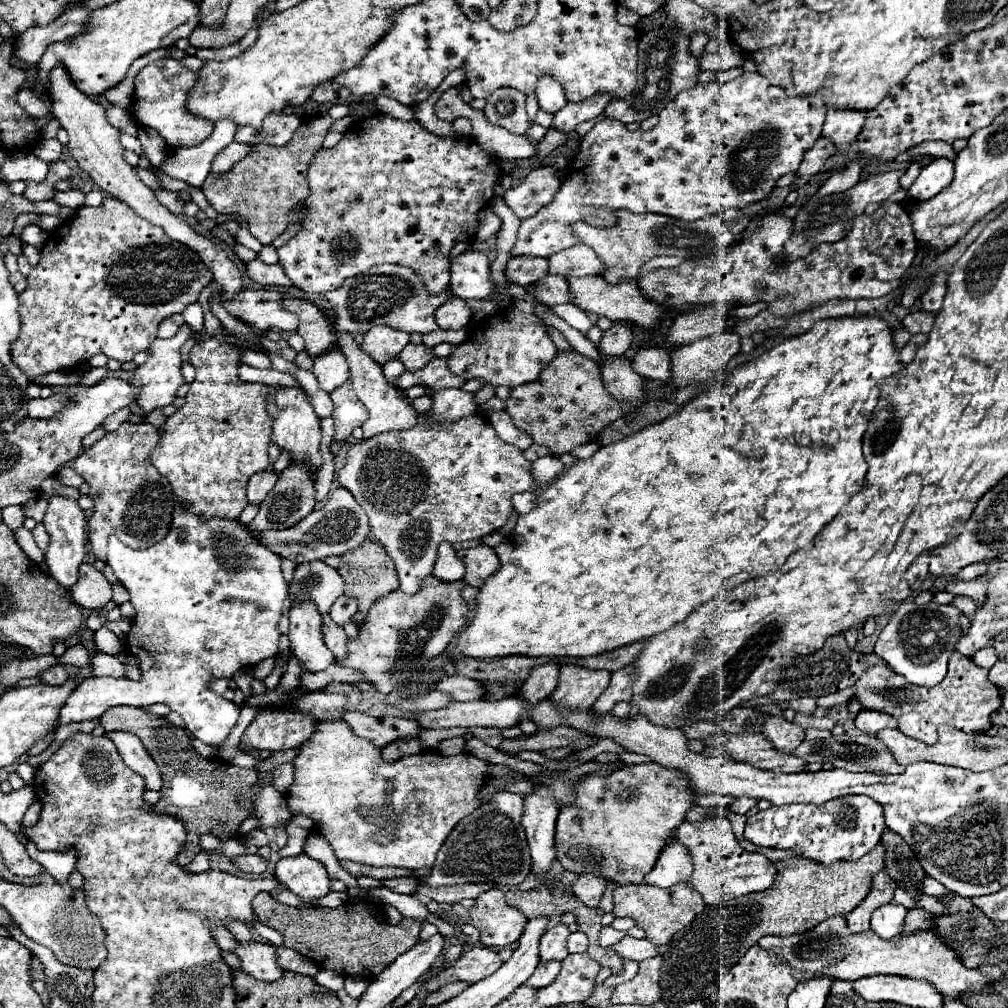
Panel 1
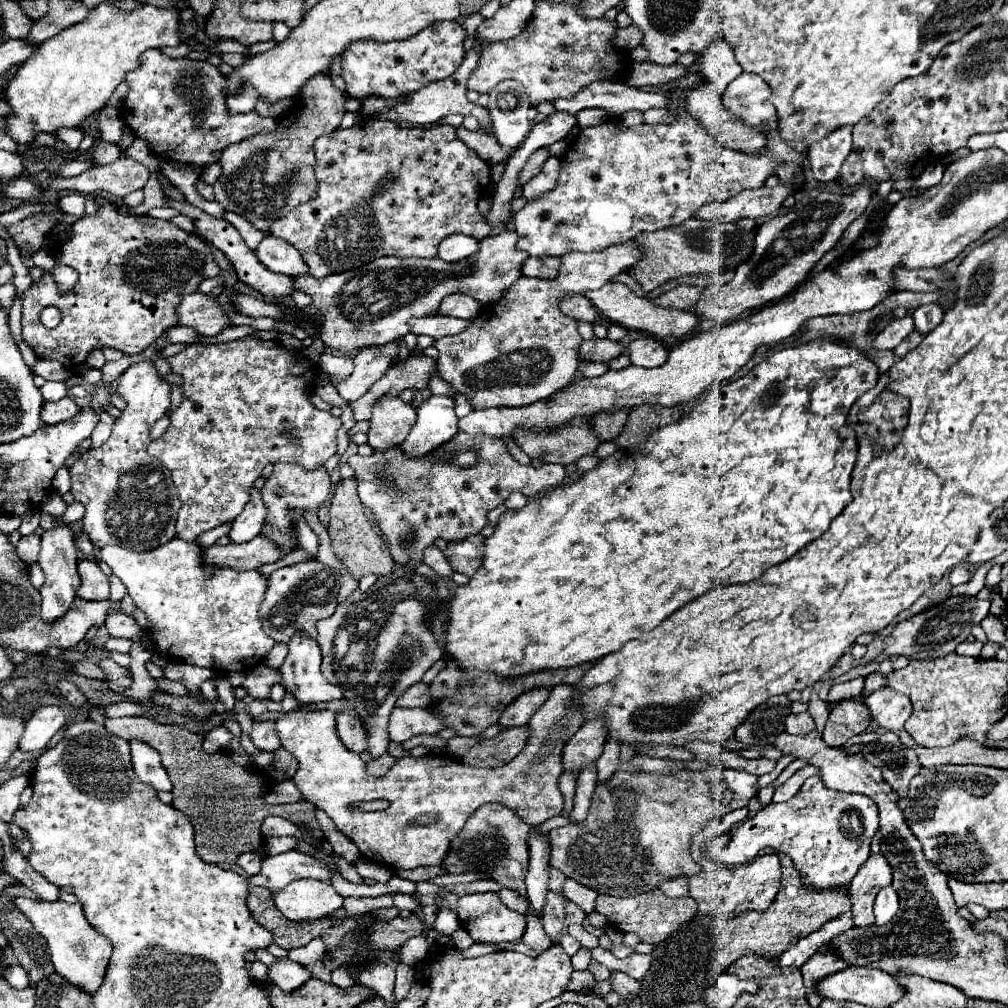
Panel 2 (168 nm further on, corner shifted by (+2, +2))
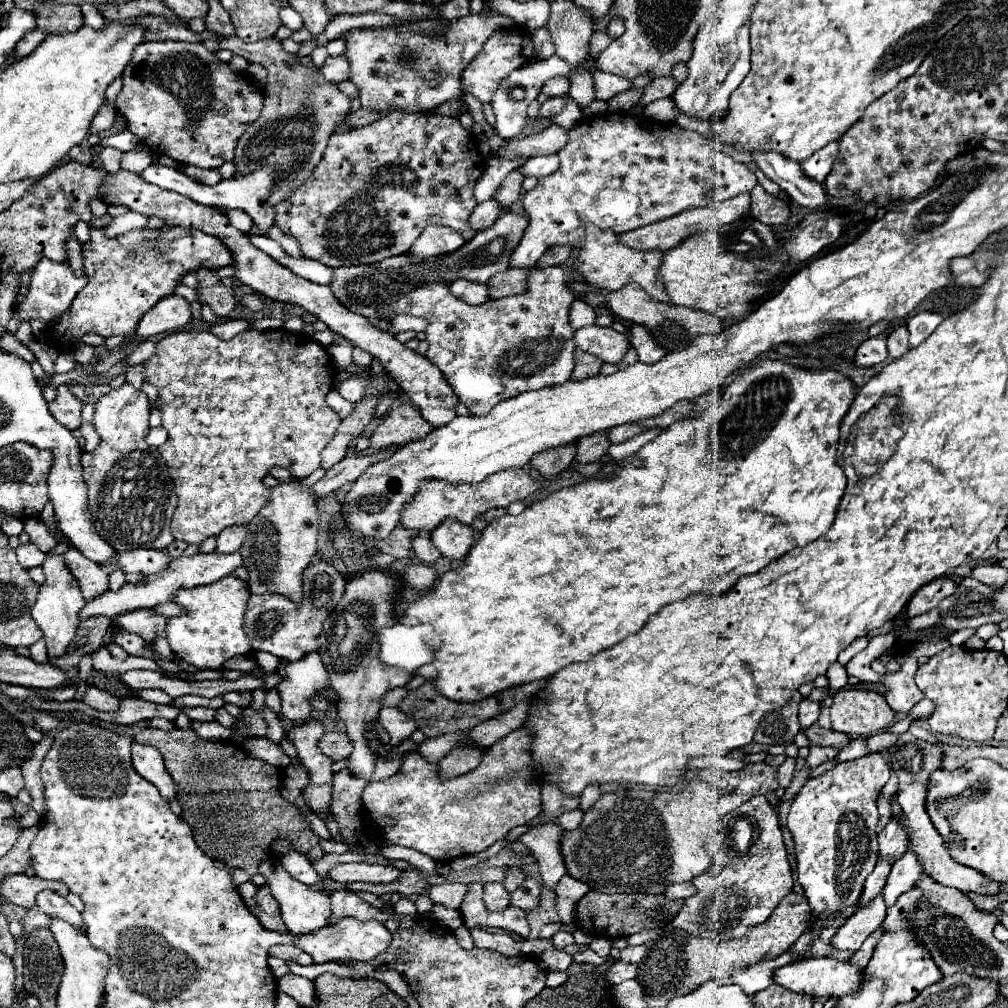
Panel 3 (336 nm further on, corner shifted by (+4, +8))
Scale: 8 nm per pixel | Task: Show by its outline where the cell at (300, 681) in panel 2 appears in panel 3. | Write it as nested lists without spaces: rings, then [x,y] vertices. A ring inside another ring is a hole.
[[[319,654],[305,656],[305,660],[287,662],[287,666],[279,668],[277,672],[285,676],[277,688],[283,702],[281,714],[289,722],[305,722],[311,714],[311,704],[307,704],[307,696],[311,696],[311,692],[321,692],[329,682],[327,670],[323,668]]]

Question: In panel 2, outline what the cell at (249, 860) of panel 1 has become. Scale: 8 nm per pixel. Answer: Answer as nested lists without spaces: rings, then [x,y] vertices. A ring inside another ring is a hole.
[[[289,850],[275,856],[265,856],[261,864],[261,872],[248,880],[250,888],[265,886],[271,892],[279,892],[297,878],[319,878],[329,882],[329,876],[331,876],[329,868],[325,868],[321,862],[313,860],[303,852]]]

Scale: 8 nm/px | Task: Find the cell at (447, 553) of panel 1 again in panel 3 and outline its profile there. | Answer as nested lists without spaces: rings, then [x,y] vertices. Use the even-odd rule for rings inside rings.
[[[419,536],[413,540],[413,552],[423,564],[431,564],[441,556],[441,552],[433,546],[433,542],[427,536]]]

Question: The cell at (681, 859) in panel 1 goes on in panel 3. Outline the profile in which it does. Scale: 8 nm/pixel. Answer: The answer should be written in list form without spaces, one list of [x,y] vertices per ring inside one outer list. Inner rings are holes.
[[[683,882],[683,884],[671,884],[667,890],[665,890],[665,896],[675,900],[675,898],[689,898],[695,894],[695,886],[691,882]]]

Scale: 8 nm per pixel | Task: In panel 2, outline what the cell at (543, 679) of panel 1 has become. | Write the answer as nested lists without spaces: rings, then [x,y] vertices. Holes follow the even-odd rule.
[[[533,688],[523,692],[521,696],[517,696],[505,710],[505,714],[501,716],[499,724],[505,728],[511,726],[527,726],[529,718],[533,716],[533,712],[547,700],[549,690],[547,688]]]

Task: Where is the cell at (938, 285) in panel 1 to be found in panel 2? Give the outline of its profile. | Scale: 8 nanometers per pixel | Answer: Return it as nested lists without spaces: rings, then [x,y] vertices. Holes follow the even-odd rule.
[[[923,304],[913,312],[913,320],[915,320],[915,330],[919,330],[921,334],[931,332],[943,318],[943,310],[939,304]]]

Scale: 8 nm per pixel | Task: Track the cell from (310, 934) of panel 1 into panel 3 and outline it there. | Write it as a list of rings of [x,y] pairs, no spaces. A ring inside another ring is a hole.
[[[259,886],[257,894],[251,900],[247,900],[245,904],[251,910],[251,914],[255,914],[257,920],[263,924],[263,928],[273,930],[273,932],[287,932],[283,928],[283,920],[279,916],[279,904],[271,896],[269,886]]]

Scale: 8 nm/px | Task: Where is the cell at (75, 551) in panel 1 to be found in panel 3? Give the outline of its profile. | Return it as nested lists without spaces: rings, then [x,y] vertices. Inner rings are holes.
[[[47,556],[43,562],[43,570],[45,570],[45,584],[41,584],[37,602],[31,610],[37,626],[43,630],[43,638],[47,642],[47,652],[49,658],[57,658],[63,656],[67,652],[67,646],[73,642],[75,632],[79,628],[79,612],[81,608],[87,604],[87,600],[81,596],[79,592],[79,584],[77,580],[71,576],[71,572],[67,572],[65,564],[63,564],[63,556]]]

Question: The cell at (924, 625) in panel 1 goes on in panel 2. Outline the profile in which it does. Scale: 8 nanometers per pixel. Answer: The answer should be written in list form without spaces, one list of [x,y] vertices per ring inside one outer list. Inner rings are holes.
[[[951,596],[937,606],[931,606],[919,614],[913,614],[901,622],[897,622],[891,634],[883,640],[883,652],[887,656],[905,656],[909,660],[935,662],[951,652],[955,652],[957,644],[961,644],[975,624],[979,624],[989,614],[989,600],[977,600],[969,596]]]

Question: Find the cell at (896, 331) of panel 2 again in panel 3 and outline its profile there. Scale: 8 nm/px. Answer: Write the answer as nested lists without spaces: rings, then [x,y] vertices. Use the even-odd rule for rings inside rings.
[[[885,334],[867,338],[855,352],[855,368],[871,368],[875,364],[881,364],[887,358],[887,344]]]

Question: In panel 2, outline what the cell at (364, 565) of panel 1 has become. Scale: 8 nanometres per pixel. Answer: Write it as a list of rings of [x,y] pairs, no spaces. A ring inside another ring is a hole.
[[[353,478],[337,482],[337,490],[331,498],[331,520],[329,520],[329,528],[327,528],[329,538],[331,538],[331,548],[337,556],[337,560],[347,568],[347,572],[355,580],[361,580],[367,574],[389,576],[393,572],[395,564],[389,554],[387,542],[377,532],[377,528],[373,528],[371,520],[367,518],[367,512],[359,500],[355,488],[357,486],[355,486]]]

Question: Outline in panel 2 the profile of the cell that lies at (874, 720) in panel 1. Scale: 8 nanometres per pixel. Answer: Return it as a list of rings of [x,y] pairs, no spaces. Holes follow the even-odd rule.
[[[879,688],[871,696],[867,696],[865,706],[869,708],[871,720],[877,726],[891,732],[901,730],[913,710],[905,694],[897,694],[895,690],[889,690],[889,688]]]

